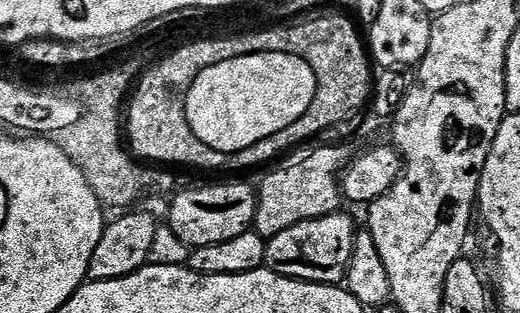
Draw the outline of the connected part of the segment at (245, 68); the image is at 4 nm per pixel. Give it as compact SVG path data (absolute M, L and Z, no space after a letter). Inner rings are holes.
M260 52L204 68L188 92L186 115L192 132L201 142L232 155L296 123L308 112L315 96L316 76L300 56Z

